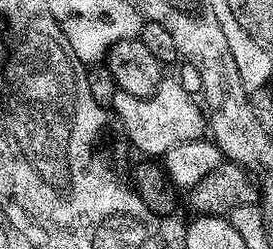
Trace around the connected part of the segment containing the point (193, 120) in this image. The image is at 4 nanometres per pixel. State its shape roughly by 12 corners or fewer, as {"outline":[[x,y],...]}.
{"outline":[[180,81],[151,98],[117,89],[111,110],[134,151],[168,155],[206,133]]}

